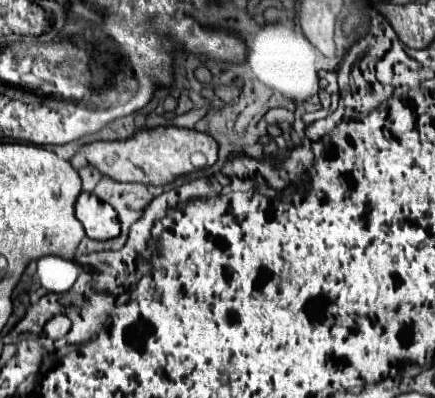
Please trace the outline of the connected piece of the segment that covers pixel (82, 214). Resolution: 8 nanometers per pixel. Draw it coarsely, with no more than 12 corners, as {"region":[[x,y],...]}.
{"region":[[81,193],[75,215],[87,237],[107,241],[119,235],[111,205]]}

